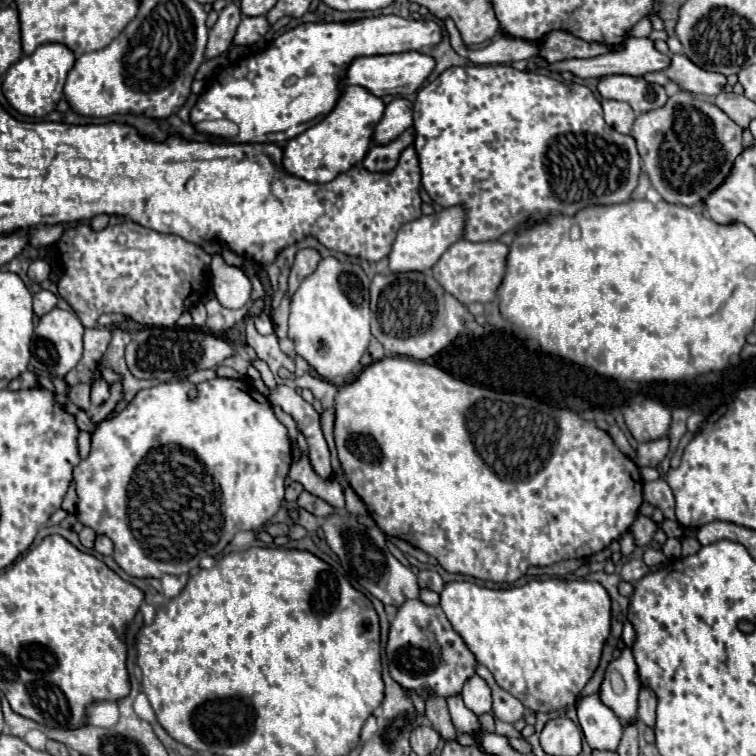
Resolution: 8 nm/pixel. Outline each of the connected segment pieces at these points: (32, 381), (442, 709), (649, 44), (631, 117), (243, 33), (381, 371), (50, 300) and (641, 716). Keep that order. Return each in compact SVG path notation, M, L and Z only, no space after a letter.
M30 370L25 371L18 378L14 378L10 384L8 384L8 388L10 390L20 390L21 389L31 389L32 386L38 386L38 380L36 380L36 376L30 372Z
M432 698L426 702L426 718L444 740L456 740L456 728L452 724L448 706L442 698Z
M628 38L624 50L606 52L602 56L584 58L584 60L564 60L556 62L550 68L556 72L572 72L580 78L604 78L612 74L626 76L644 76L648 72L666 70L670 62L668 54L660 54L654 48L654 42L648 38Z
M602 100L602 108L606 124L610 124L614 130L622 134L630 134L632 124L636 120L636 112L630 108L630 104L620 100Z
M256 16L256 18L242 18L240 26L238 26L238 32L236 32L236 38L234 38L234 44L254 44L258 42L266 32L270 30L270 22L266 20L266 16Z
M410 358L376 360L366 366L352 382L346 382L338 388L338 394L334 396L334 444L350 486L364 500L370 516L384 534L402 538L412 546L432 554L448 572L458 572L498 584L516 582L530 566L550 566L568 558L588 558L604 550L610 542L620 540L620 536L630 528L642 504L640 468L626 454L622 454L614 446L612 438L604 430L596 428L594 422L582 420L572 410L544 406L544 402L536 402L532 398L518 394L496 394L494 390L466 384L432 364Z
M40 290L34 296L34 314L36 316L44 316L48 310L52 310L56 306L56 296L48 290Z
M642 688L638 696L638 720L652 728L656 722L656 706L656 694L652 694L652 690L648 688Z

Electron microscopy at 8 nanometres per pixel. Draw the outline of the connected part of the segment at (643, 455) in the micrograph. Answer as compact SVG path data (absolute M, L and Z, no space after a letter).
M668 438L638 444L638 448L636 448L636 464L656 468L664 460L666 452L668 452Z

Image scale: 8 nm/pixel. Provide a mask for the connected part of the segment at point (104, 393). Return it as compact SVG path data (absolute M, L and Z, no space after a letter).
M103 378L93 382L90 394L92 406L98 408L109 398L109 396L110 387Z

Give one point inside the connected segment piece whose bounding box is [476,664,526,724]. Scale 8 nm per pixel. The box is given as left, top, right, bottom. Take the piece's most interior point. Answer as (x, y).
(505, 707)

